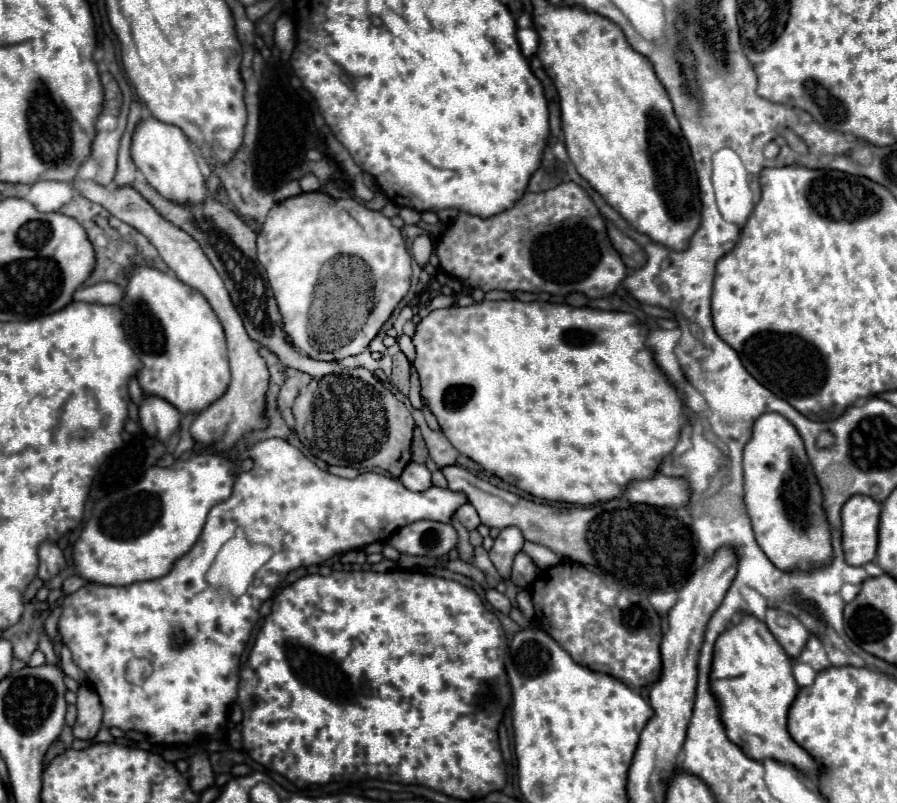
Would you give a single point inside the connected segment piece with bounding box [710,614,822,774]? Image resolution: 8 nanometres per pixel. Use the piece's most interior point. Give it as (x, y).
(752, 679)

